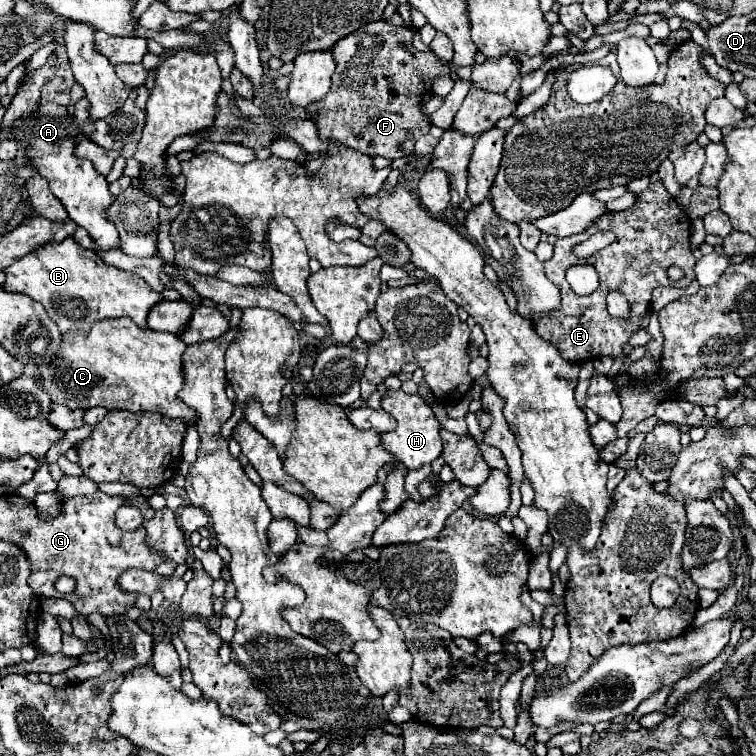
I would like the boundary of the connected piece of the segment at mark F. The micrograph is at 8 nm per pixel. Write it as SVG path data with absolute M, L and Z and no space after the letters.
M374 21L334 43L330 49L336 61L332 87L320 103L312 103L312 107L304 109L306 117L316 123L320 139L332 139L370 157L384 157L388 161L402 159L412 153L416 139L430 127L428 115L422 107L432 97L432 81L438 75L450 73L450 65L440 63L436 55L418 51L412 45L412 35L414 33L408 27L394 27L386 21Z

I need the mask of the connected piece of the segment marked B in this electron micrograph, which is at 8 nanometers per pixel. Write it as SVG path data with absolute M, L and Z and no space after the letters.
M74 237L60 243L46 243L30 251L6 267L4 273L4 289L30 295L34 301L42 303L60 333L72 329L88 331L92 323L104 317L130 317L136 325L146 327L148 311L162 299L162 295L152 291L144 279L106 265L98 253L80 247Z

